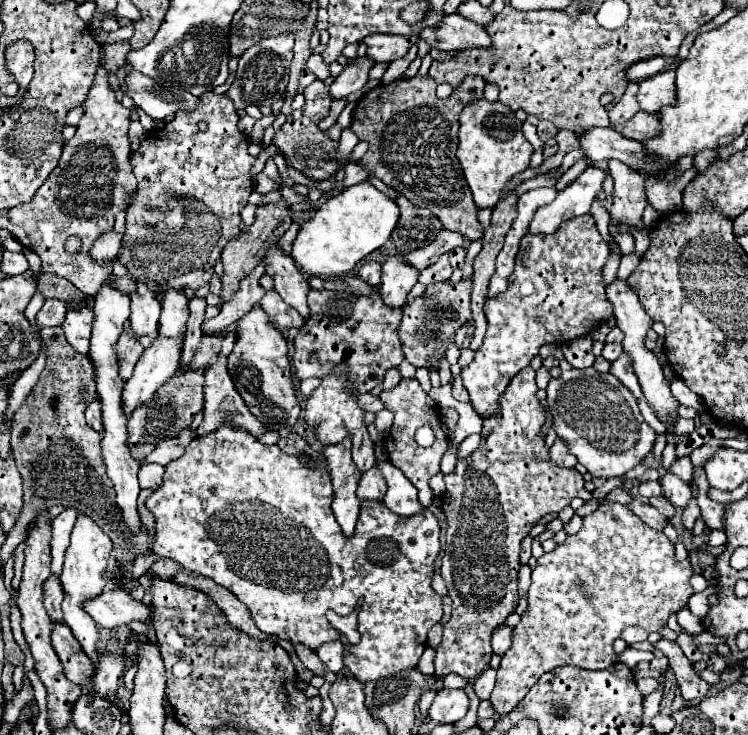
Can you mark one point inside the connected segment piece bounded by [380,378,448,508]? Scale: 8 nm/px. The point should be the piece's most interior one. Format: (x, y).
(412, 407)

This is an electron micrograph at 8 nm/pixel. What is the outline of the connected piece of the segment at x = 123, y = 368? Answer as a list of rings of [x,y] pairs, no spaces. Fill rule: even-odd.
[[[122,332],[122,336],[118,338],[118,346],[116,346],[116,354],[118,354],[118,364],[120,364],[120,376],[124,380],[128,380],[134,372],[134,366],[138,362],[138,358],[142,356],[144,348],[138,342],[136,336]]]

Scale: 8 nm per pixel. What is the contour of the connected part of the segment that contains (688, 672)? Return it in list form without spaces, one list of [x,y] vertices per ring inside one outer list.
[[[662,638],[658,644],[656,644],[658,650],[662,650],[670,662],[670,668],[678,680],[678,686],[680,686],[680,692],[686,700],[690,702],[698,702],[702,700],[708,690],[710,690],[710,684],[706,684],[700,676],[696,676],[694,668],[692,668],[692,662],[684,656],[684,652],[680,650],[680,646],[676,642],[670,642],[666,638]]]

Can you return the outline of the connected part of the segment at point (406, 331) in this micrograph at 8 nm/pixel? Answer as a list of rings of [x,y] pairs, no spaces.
[[[462,278],[460,282],[438,282],[426,286],[424,294],[408,302],[402,312],[402,322],[398,326],[398,336],[402,340],[404,358],[416,366],[426,370],[438,370],[440,360],[446,356],[448,346],[454,342],[456,330],[470,322],[470,280]]]

